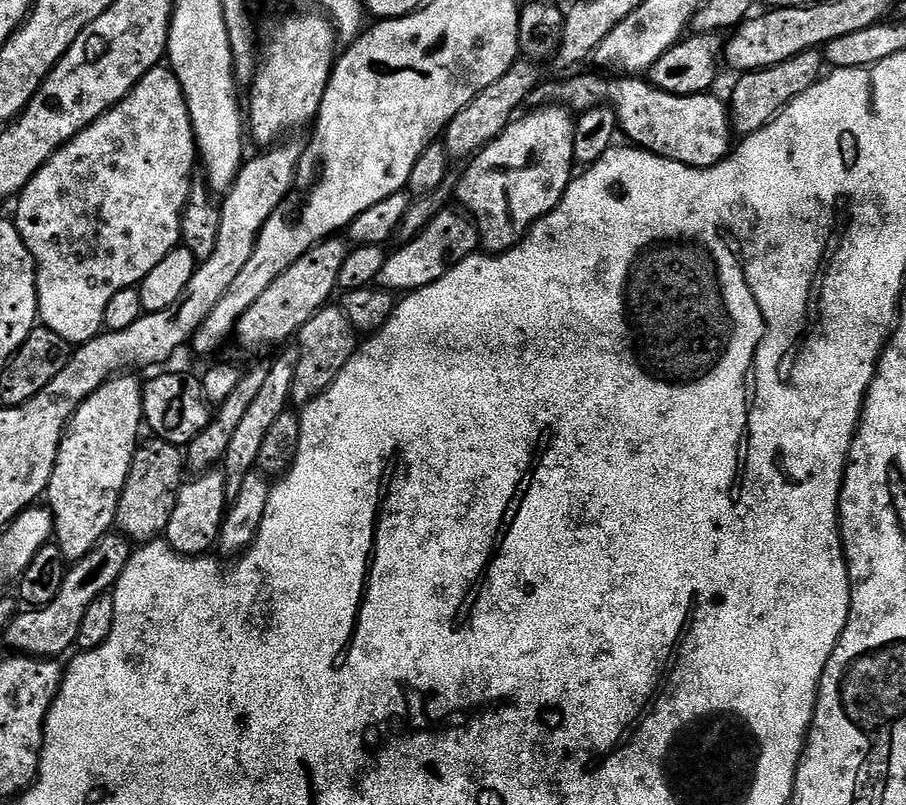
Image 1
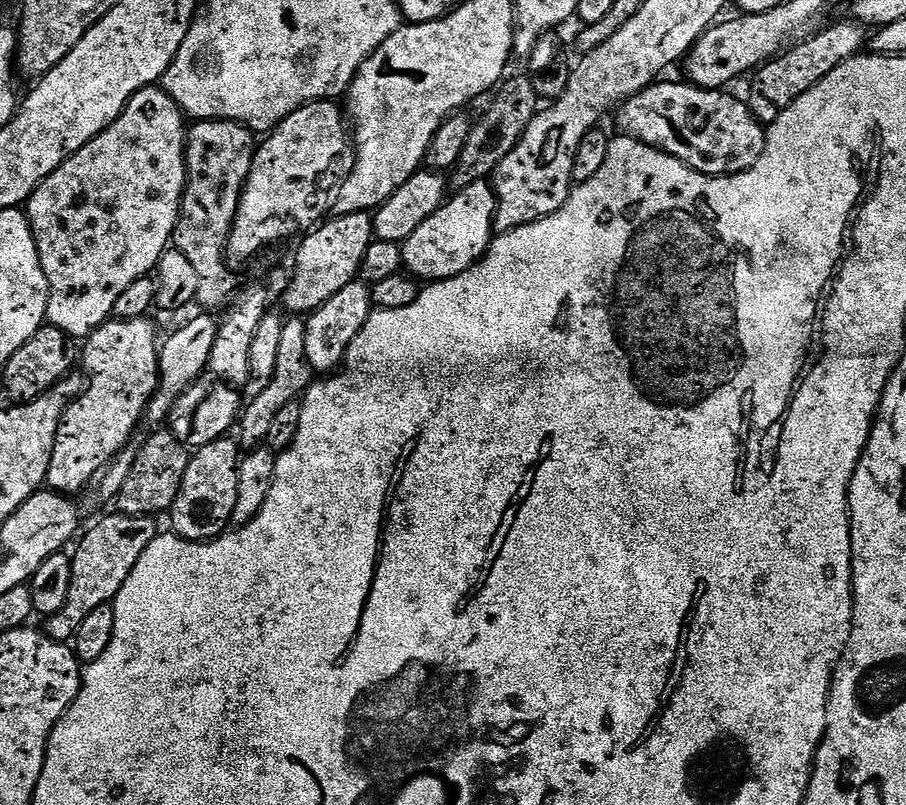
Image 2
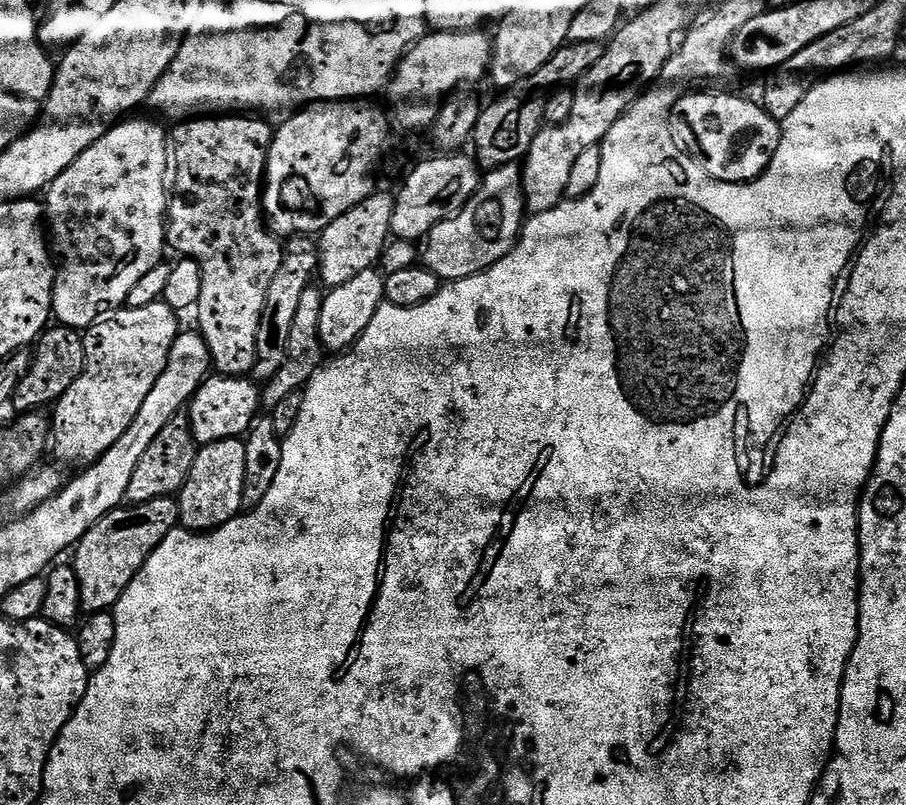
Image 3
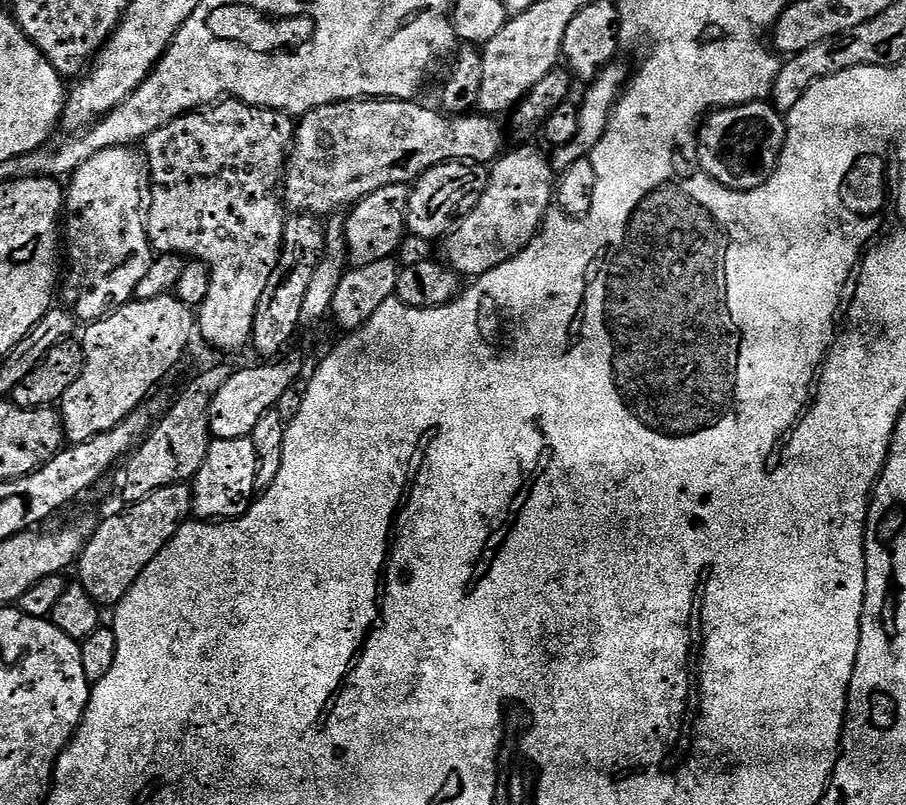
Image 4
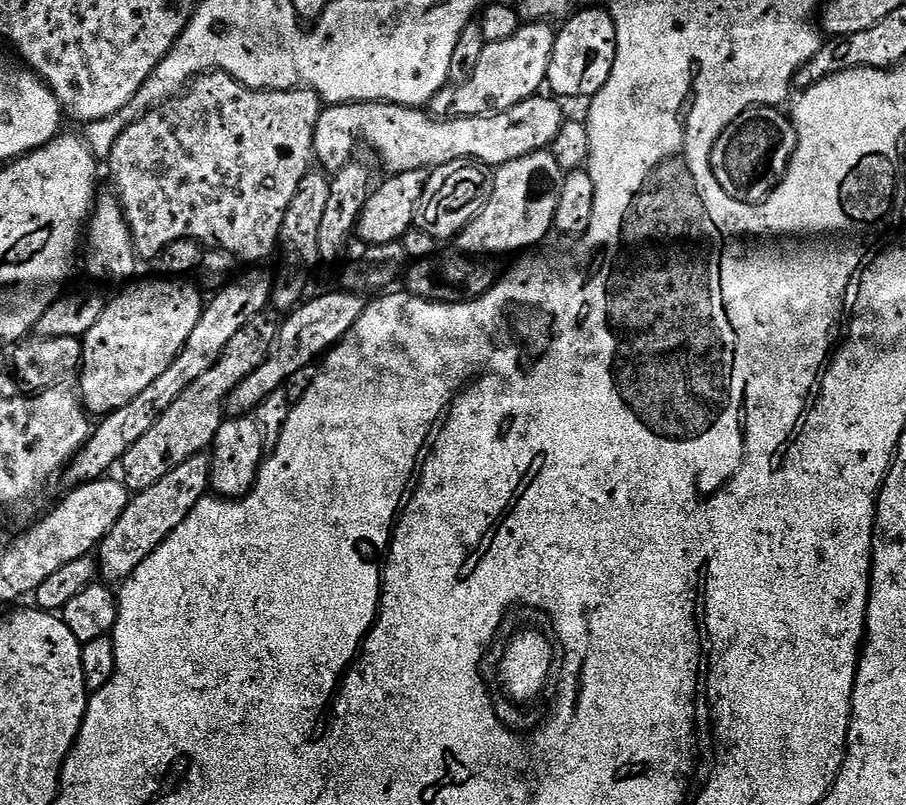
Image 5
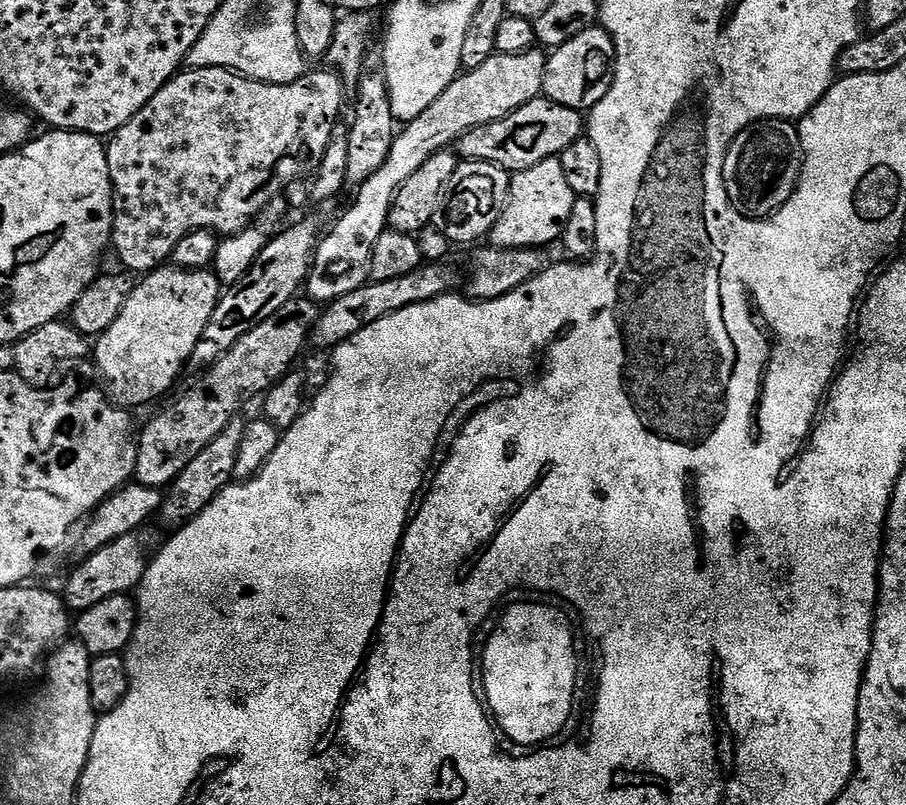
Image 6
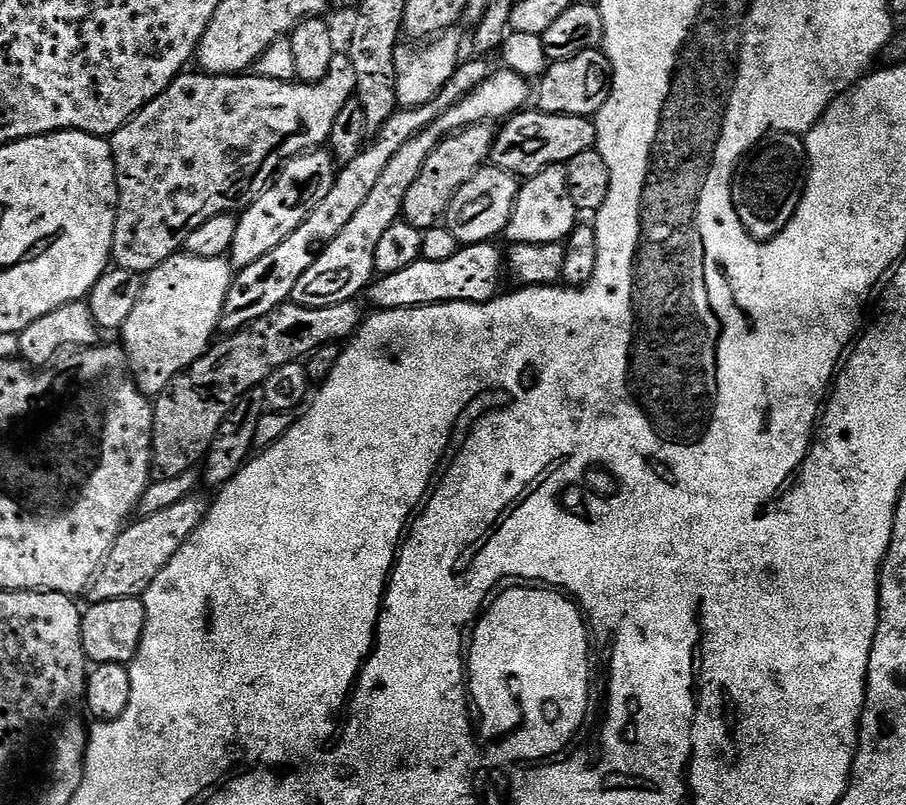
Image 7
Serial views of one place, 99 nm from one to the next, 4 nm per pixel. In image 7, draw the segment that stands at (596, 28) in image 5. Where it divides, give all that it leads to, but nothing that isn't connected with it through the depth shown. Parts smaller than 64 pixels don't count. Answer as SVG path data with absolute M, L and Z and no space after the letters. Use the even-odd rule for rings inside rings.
M587 48L574 58L549 63L544 75L539 77L540 93L535 93L539 111L567 116L595 117L612 89L612 64L607 52L600 48Z

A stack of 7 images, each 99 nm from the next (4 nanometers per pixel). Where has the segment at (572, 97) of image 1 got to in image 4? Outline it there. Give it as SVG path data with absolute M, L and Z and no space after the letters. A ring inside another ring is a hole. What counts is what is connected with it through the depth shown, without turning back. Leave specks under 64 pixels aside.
M768 102L737 104L731 108L718 108L704 117L696 133L696 149L700 164L722 186L733 188L735 192L749 192L762 186L776 172L780 155L784 149L784 139L788 133L785 117Z

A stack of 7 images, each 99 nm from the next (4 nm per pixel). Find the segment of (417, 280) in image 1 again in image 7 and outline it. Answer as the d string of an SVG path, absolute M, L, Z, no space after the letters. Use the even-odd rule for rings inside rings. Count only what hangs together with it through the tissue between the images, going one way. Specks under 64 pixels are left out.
M551 164L519 185L506 236L509 236L512 244L559 244L567 241L577 223L578 213L574 202L570 202L564 165Z

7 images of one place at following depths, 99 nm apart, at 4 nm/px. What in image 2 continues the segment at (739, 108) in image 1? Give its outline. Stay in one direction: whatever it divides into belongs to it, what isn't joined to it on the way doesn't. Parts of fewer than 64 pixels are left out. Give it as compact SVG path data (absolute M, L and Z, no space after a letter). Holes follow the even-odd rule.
M850 18L845 20L842 24L832 24L829 28L822 29L817 36L812 36L809 40L801 39L799 43L789 47L783 54L755 69L754 75L751 77L751 80L753 79L752 93L746 96L746 103L761 124L772 125L795 100L802 98L802 94L806 94L806 90L810 90L815 84L822 82L822 78L826 78L826 74L830 74L838 66L842 66L865 51L865 25L857 24Z

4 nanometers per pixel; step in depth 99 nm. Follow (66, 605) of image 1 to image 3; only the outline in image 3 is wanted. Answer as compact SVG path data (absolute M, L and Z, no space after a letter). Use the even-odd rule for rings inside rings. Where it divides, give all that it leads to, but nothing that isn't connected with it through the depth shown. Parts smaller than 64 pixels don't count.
M163 496L162 498L154 498L150 502L128 504L115 508L113 512L107 512L94 526L90 526L90 530L74 549L76 560L71 561L80 587L81 609L88 614L115 609L116 603L120 601L126 590L126 586L130 586L130 582L134 582L138 570L142 570L146 558L150 558L150 554L160 545L162 538L166 538L166 534L170 534L170 530L177 527L179 518L179 503L173 497Z

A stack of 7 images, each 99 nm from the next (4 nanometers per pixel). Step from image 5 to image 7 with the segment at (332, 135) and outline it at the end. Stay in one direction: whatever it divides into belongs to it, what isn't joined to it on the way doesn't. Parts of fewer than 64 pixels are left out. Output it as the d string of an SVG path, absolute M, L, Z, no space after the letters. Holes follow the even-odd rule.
M521 110L503 121L492 143L491 163L497 168L527 178L546 170L551 164L567 164L574 154L582 154L594 147L596 125L586 116L550 114L539 110Z

